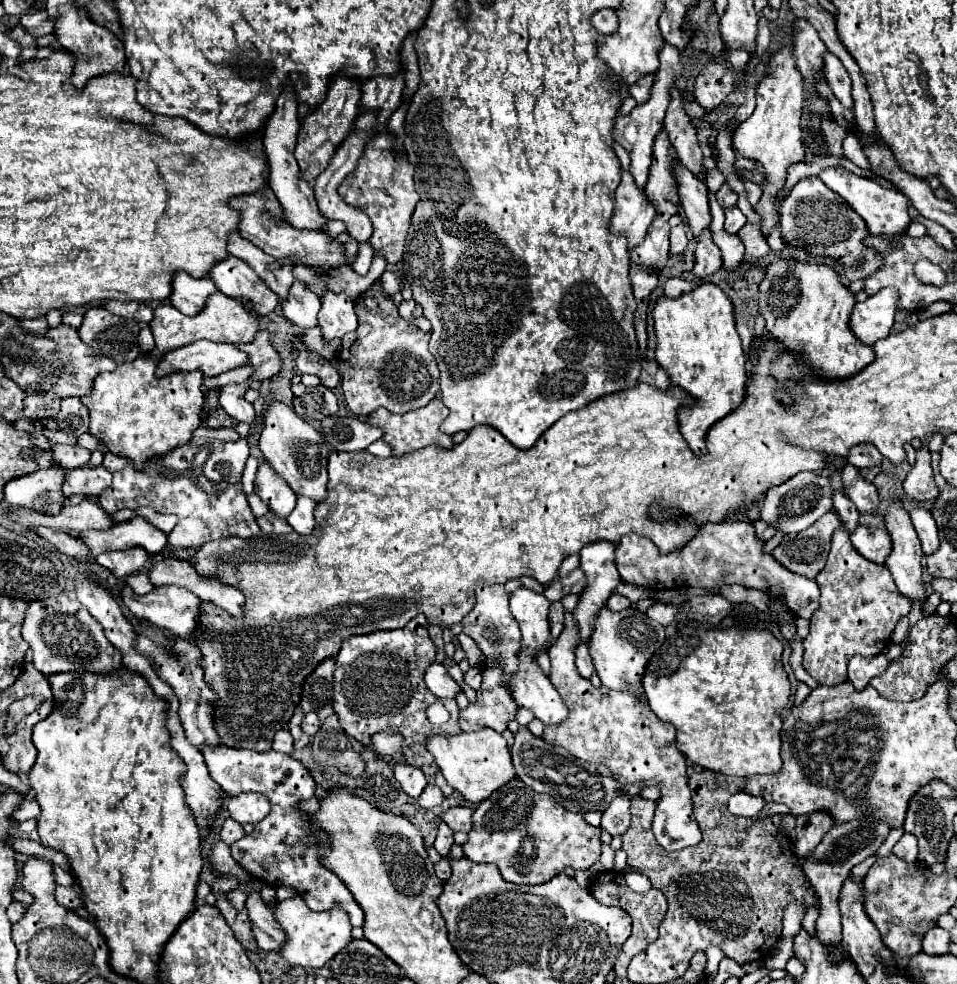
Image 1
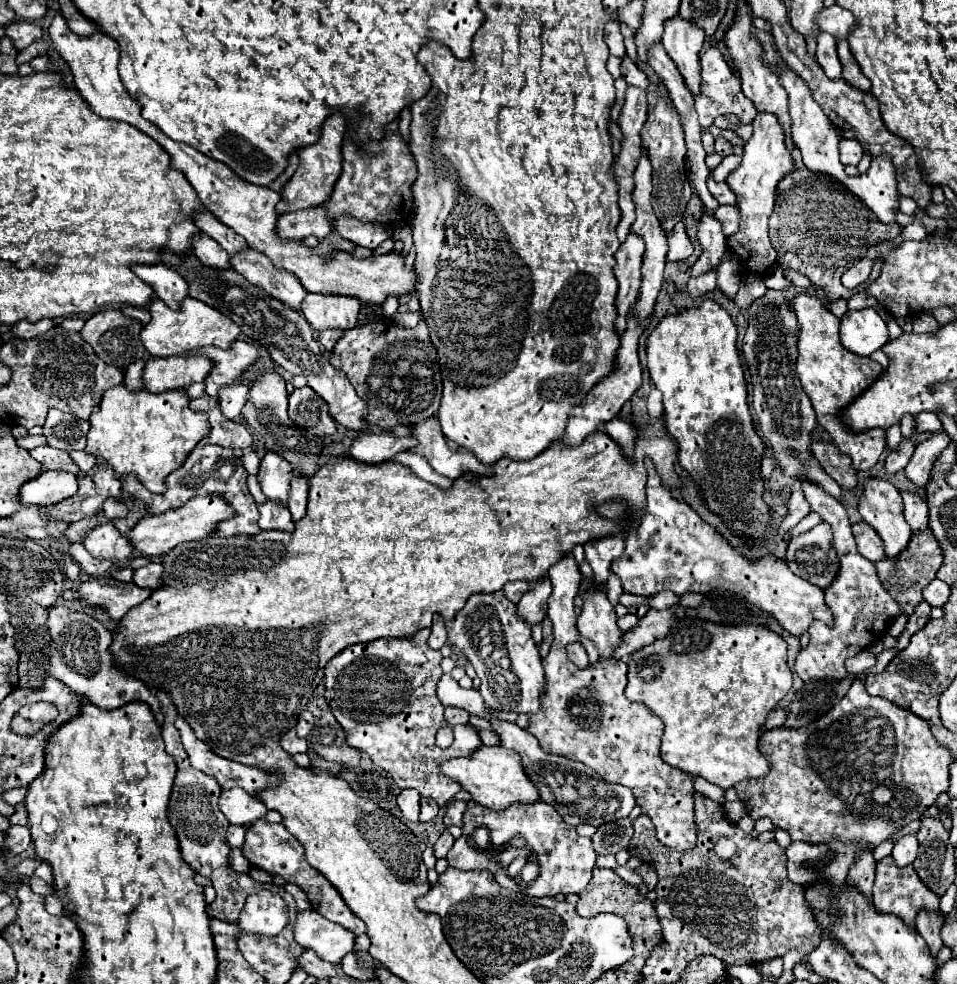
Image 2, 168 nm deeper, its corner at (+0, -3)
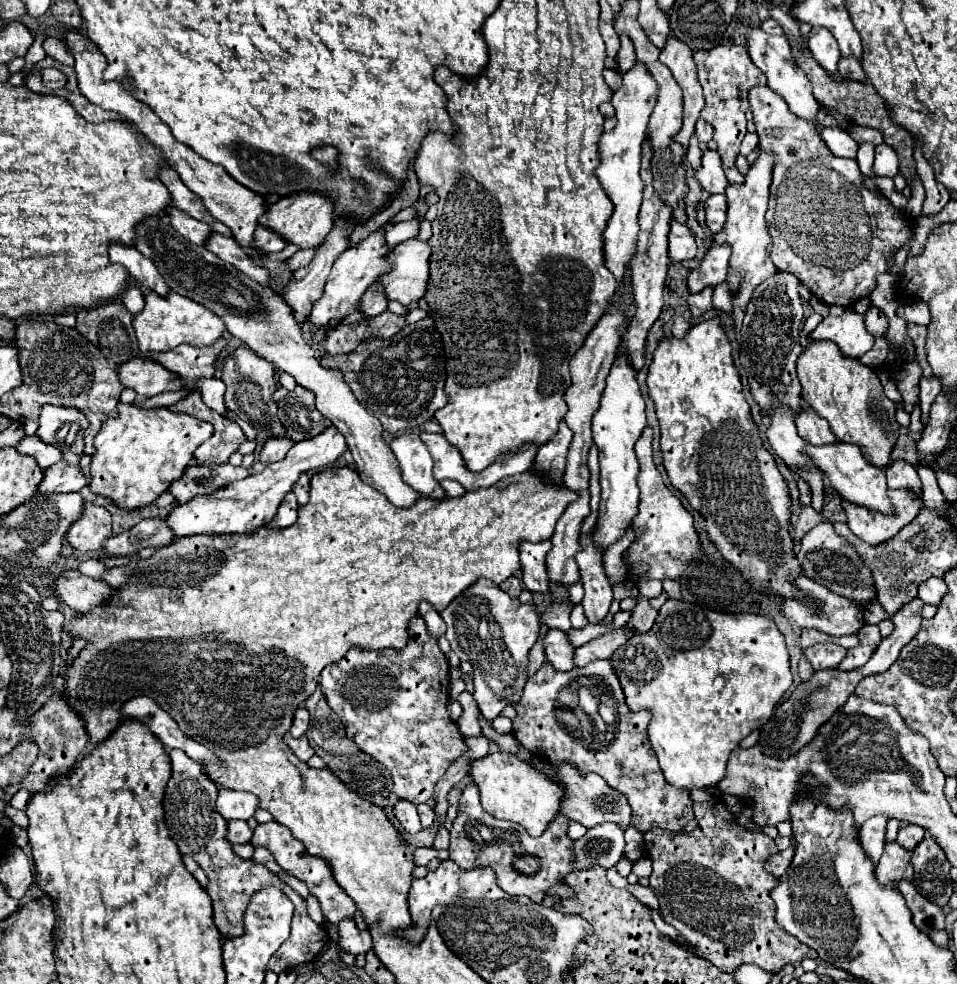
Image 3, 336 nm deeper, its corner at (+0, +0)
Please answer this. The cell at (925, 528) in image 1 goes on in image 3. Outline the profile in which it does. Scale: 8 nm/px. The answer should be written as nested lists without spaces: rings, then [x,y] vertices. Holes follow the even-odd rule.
[[[895,461],[891,467],[887,467],[887,485],[889,489],[903,489],[911,497],[919,501],[921,507],[925,507],[923,491],[921,491],[921,479],[917,475],[917,469],[909,465],[907,461]]]

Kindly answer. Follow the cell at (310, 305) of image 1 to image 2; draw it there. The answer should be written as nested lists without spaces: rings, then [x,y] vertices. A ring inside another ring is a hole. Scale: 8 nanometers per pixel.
[[[243,248],[241,252],[233,254],[231,266],[235,272],[245,276],[251,284],[267,290],[271,296],[275,296],[277,300],[283,300],[283,304],[295,310],[301,308],[301,302],[307,296],[307,292],[303,290],[303,286],[295,276],[291,276],[289,272],[277,270],[271,264],[271,260],[267,260],[267,256],[263,256],[261,252],[255,252],[253,248]]]

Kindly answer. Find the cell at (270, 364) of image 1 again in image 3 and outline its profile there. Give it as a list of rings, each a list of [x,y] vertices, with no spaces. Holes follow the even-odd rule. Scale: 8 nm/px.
[[[221,337],[215,345],[211,345],[207,349],[179,345],[177,349],[171,349],[167,353],[143,353],[143,355],[159,361],[169,371],[183,377],[183,383],[187,387],[191,387],[199,379],[215,377],[215,361],[225,347],[227,347],[227,339]]]

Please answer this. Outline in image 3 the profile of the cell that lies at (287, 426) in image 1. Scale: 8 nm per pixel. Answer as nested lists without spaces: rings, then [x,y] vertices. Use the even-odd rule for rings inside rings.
[[[237,349],[231,357],[225,359],[223,363],[223,371],[221,371],[221,379],[227,385],[225,391],[225,401],[229,411],[233,411],[239,419],[247,421],[247,423],[279,423],[277,419],[277,403],[273,399],[273,393],[277,389],[277,379],[275,379],[275,367],[265,361],[259,359],[251,349]]]

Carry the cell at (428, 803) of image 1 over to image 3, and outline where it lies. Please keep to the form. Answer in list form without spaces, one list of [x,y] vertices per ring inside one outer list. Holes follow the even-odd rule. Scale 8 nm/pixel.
[[[421,803],[421,805],[417,805],[417,811],[419,811],[419,817],[421,817],[421,825],[423,827],[431,827],[433,825],[433,819],[435,819],[433,809],[429,805]]]

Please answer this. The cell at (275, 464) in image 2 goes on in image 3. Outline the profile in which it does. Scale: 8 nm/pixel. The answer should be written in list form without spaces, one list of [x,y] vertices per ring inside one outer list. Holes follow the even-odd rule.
[[[273,437],[273,439],[267,439],[267,443],[265,443],[263,449],[261,449],[259,459],[261,459],[261,463],[271,465],[271,463],[275,463],[275,461],[285,459],[285,455],[287,455],[287,451],[289,451],[291,447],[293,447],[293,441],[287,439],[287,437]]]

